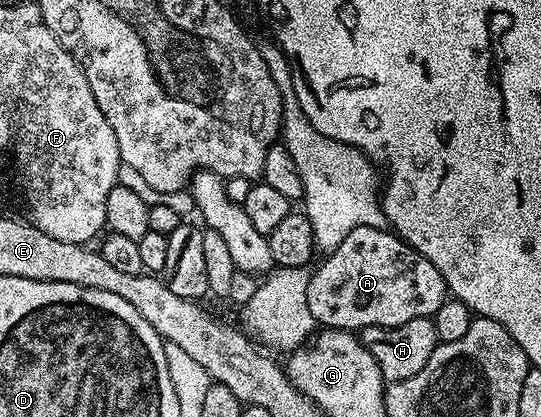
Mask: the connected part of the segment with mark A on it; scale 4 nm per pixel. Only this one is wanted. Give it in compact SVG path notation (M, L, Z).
M379 227L351 229L341 244L326 255L329 256L317 272L314 270L310 274L307 285L307 309L311 309L314 324L322 328L360 333L365 327L402 327L407 321L432 317L447 298L445 278L439 269L392 230Z

